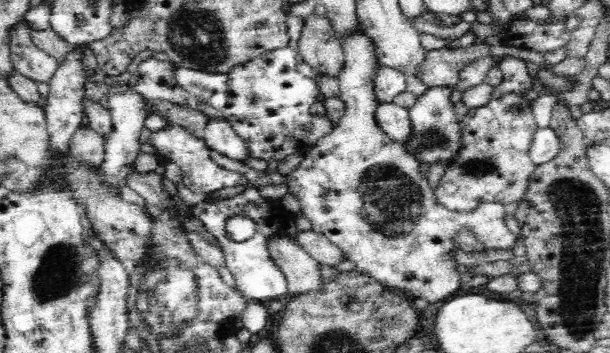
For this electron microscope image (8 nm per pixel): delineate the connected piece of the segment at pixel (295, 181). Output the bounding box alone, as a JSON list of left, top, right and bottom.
[285,25,517,303]

